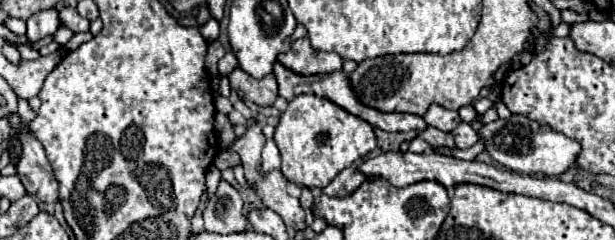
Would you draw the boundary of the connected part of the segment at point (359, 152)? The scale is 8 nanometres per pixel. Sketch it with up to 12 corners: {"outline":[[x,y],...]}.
{"outline":[[296,95],[274,141],[284,177],[326,187],[376,147],[370,123]]}

